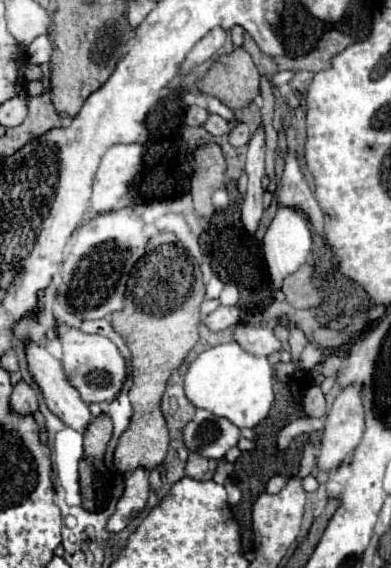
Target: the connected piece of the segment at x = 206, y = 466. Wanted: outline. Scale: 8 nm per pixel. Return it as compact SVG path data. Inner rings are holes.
M191 453L187 459L187 465L185 465L185 475L191 479L199 479L199 481L213 479L215 467L217 467L215 459L207 459L207 457L201 457L197 453Z

